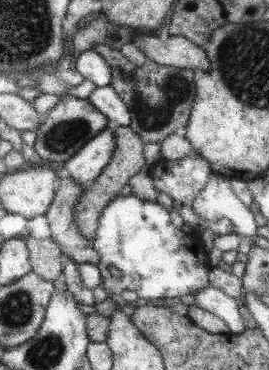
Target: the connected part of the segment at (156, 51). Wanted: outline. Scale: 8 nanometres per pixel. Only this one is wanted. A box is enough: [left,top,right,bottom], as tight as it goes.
[132,32,210,72]

